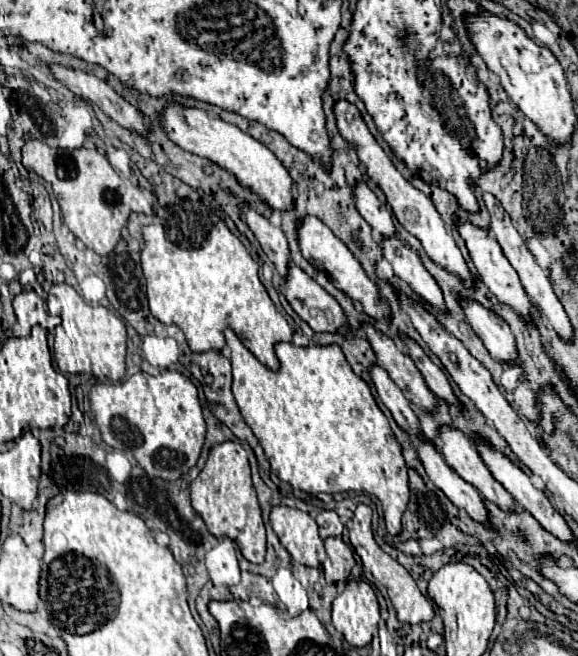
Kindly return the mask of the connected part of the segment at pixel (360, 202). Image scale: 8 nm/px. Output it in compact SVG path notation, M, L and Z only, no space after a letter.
M357 183L353 187L353 193L355 193L357 211L373 227L373 231L377 235L385 237L385 239L397 237L397 231L395 231L393 217L391 217L389 209L375 197L375 193L365 183Z

